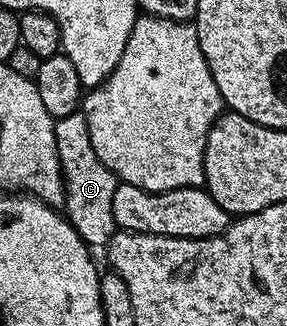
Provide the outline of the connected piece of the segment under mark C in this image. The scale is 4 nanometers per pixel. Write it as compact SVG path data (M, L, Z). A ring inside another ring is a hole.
M78 111L66 117L56 118L53 126L55 147L59 151L59 163L65 176L64 216L68 217L86 245L108 246L113 234L118 232L115 211L111 211L111 203L115 200L115 187L119 184L117 176L107 167L103 167L103 159L95 155L95 147L91 147L91 131L87 131L84 112Z

